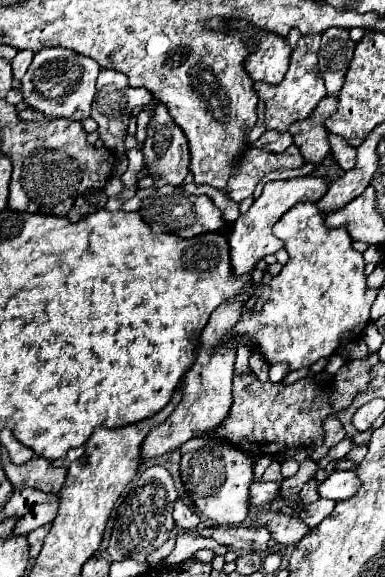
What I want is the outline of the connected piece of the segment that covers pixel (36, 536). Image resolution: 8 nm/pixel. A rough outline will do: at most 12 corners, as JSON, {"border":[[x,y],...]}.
{"border":[[41,526],[27,534],[29,558],[37,558],[43,538],[51,526]]}

